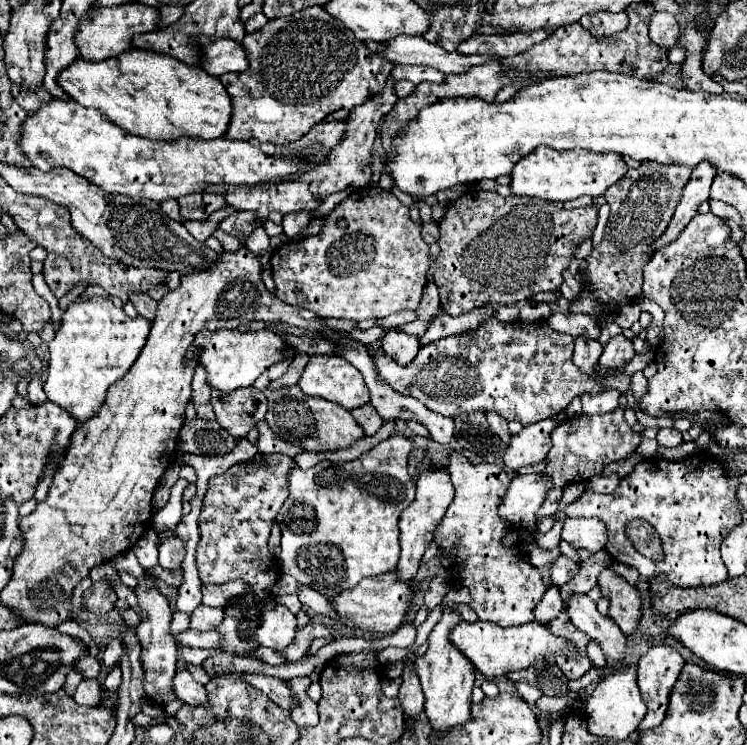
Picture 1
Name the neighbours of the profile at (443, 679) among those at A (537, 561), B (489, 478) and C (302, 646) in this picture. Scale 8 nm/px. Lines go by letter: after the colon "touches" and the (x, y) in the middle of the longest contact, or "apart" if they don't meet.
A: apart
B: touches (473, 610)
C: apart

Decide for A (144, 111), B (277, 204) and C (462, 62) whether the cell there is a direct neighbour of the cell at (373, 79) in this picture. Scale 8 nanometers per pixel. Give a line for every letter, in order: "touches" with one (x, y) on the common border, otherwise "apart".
A: touches (230, 102)
B: touches (381, 88)
C: touches (385, 56)

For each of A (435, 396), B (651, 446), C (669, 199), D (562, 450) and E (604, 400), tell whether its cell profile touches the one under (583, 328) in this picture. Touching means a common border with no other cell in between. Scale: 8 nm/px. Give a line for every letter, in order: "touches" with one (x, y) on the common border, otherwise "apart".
A: touches (557, 330)
B: apart
C: touches (580, 313)
D: apart
E: apart

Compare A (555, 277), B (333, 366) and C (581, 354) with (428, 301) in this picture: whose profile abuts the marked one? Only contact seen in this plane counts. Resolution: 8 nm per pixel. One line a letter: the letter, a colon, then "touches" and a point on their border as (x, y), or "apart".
A: touches (439, 295)
B: apart
C: apart

